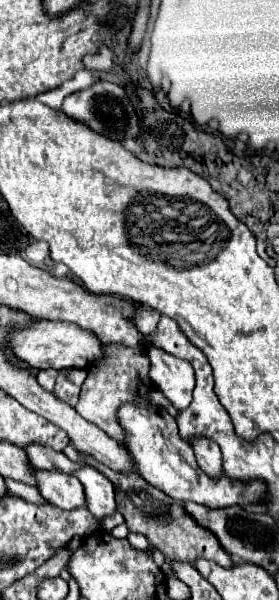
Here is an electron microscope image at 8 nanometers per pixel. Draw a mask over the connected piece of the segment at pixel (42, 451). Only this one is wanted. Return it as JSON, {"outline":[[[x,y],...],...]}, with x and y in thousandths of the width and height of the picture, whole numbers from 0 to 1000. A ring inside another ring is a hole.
{"outline":[[[97,740],[90,743],[90,757],[104,763],[104,770],[125,777],[125,780],[154,780],[154,783],[176,783],[176,780],[211,780],[219,787],[269,787],[269,780],[290,780],[305,777],[297,767],[290,770],[254,770],[226,753],[204,753],[190,747],[168,747],[168,743],[147,743],[147,740]]]}

